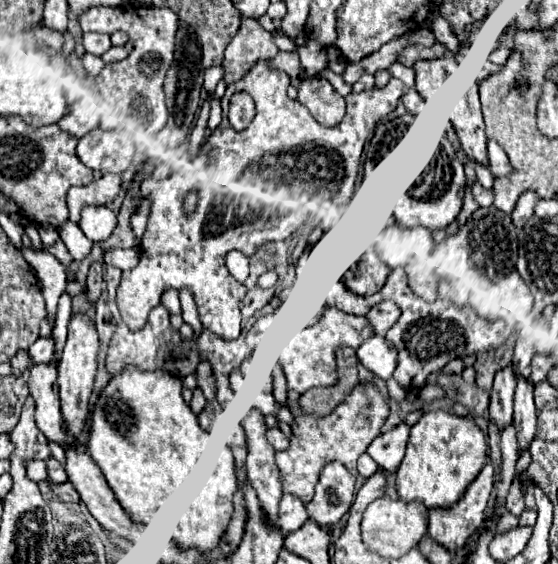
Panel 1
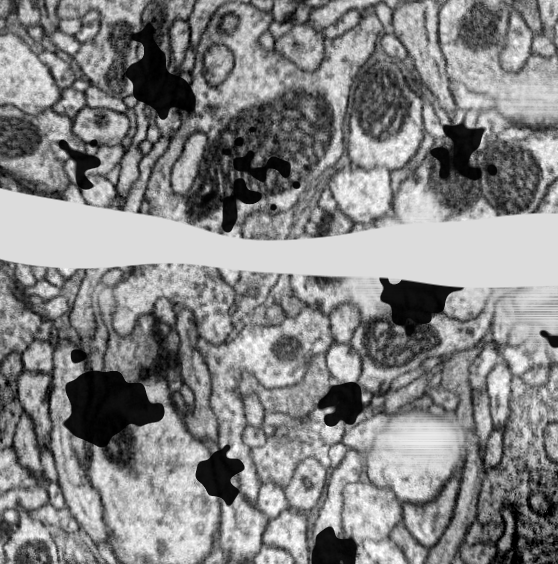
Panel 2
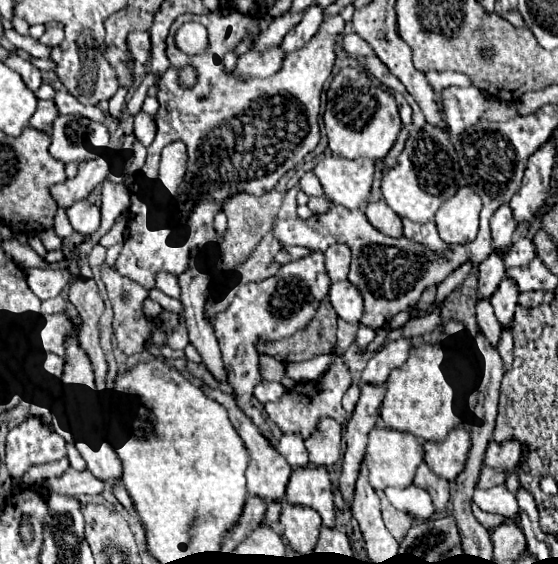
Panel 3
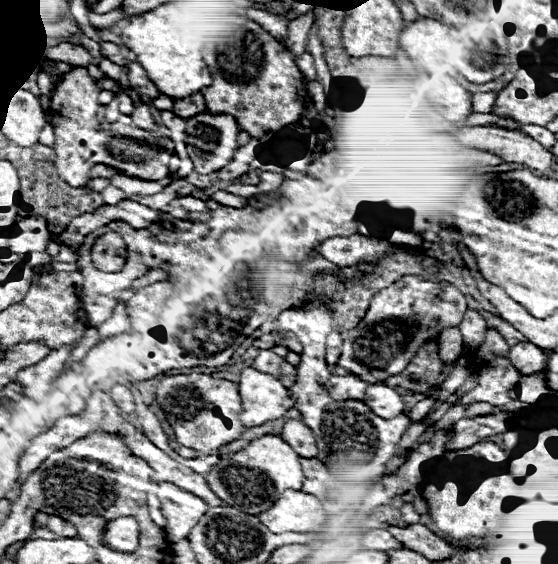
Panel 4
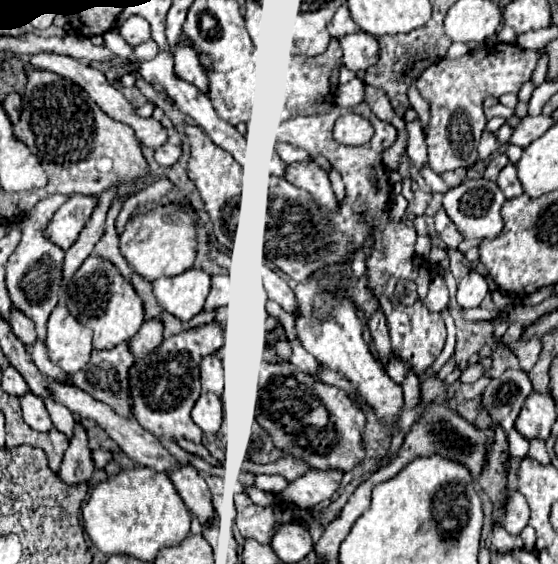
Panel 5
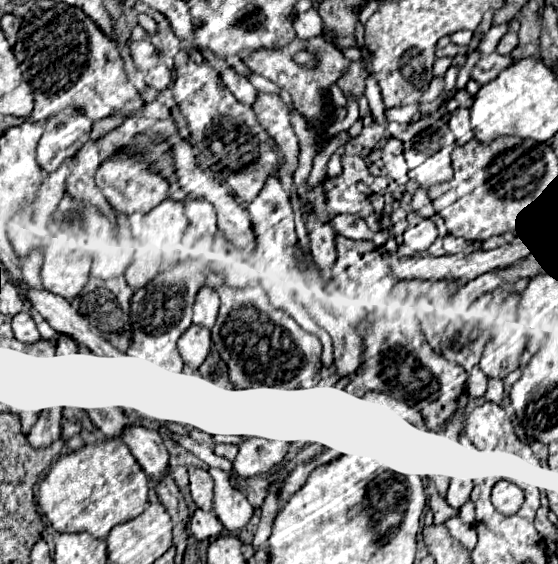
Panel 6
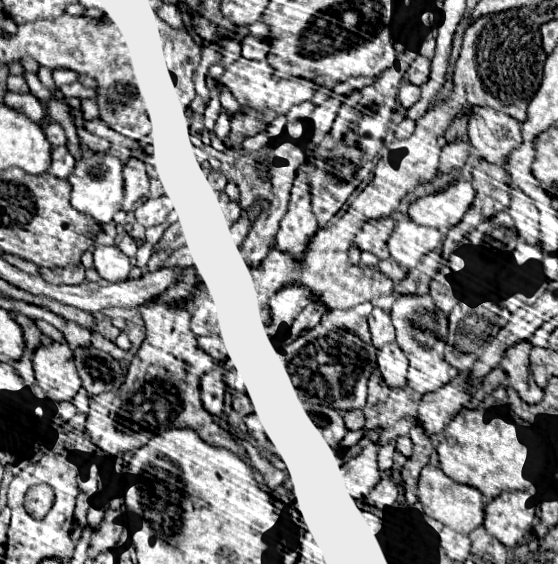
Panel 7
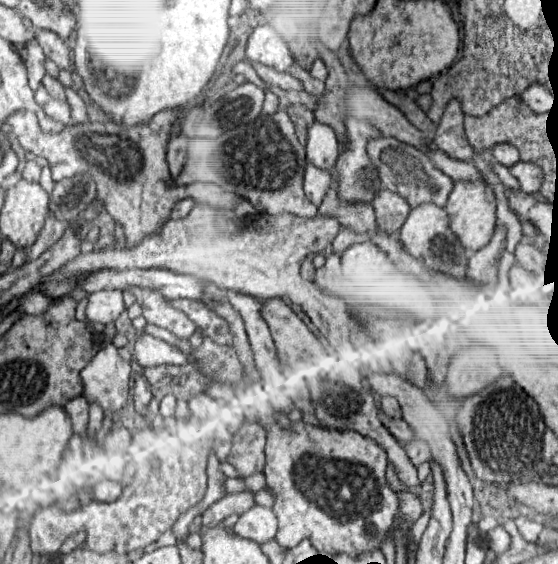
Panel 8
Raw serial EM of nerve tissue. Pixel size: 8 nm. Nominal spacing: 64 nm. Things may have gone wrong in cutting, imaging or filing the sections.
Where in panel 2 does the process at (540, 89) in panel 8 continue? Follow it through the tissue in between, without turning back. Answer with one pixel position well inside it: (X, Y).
(533, 354)

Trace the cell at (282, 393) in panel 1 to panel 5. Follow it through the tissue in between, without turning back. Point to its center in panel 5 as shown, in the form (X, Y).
(287, 467)

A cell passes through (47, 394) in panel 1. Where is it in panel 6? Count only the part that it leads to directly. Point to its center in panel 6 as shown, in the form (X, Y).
(507, 344)

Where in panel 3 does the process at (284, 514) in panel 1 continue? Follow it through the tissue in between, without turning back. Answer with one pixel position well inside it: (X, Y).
(291, 446)

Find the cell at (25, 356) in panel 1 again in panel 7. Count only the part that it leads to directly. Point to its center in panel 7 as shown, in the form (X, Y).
(30, 334)

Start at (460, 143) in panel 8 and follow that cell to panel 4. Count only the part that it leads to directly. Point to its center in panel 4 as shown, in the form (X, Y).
(418, 537)

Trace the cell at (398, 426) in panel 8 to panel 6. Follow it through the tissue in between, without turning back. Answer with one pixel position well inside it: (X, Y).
(146, 58)

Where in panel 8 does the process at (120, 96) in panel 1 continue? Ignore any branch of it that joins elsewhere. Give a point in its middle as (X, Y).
(171, 476)

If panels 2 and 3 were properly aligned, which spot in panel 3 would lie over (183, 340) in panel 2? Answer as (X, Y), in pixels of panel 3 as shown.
(184, 310)

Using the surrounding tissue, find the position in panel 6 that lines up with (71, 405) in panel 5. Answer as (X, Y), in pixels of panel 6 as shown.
(63, 327)

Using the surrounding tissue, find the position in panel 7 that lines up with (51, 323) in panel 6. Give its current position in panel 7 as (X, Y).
(531, 336)

